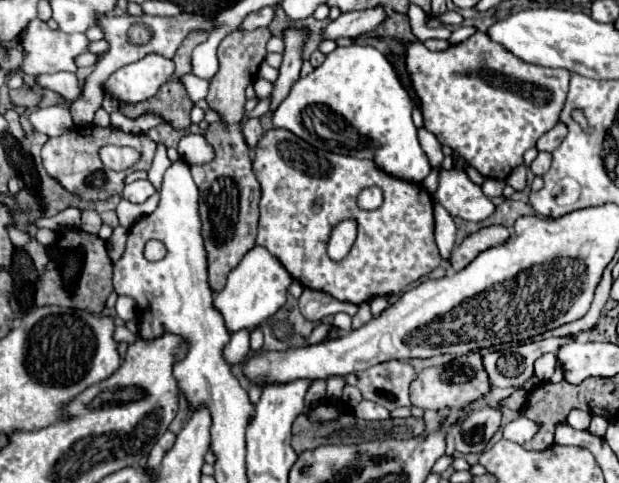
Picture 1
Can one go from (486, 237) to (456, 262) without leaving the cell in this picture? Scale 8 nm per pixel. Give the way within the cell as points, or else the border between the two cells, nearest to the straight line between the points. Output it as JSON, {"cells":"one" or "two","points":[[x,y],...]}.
{"cells":"one","points":[[457,256]]}

